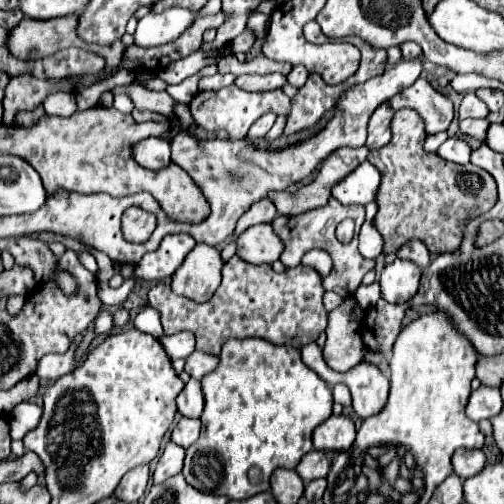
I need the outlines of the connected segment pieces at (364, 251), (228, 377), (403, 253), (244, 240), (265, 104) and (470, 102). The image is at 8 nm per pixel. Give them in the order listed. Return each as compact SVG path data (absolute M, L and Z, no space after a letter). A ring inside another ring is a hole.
M363 222L359 232L359 252L363 258L375 260L383 252L383 238L373 226L373 222Z
M259 338L229 340L223 344L219 354L219 366L203 378L205 408L201 414L201 436L185 452L183 476L185 480L205 492L219 494L231 500L245 500L259 492L269 490L269 476L277 468L295 468L299 460L313 448L311 434L315 426L325 422L331 416L333 396L327 390L327 384L303 364L299 349L289 346L277 346ZM257 466L263 472L259 484L251 484L247 478L249 468Z
M411 240L411 242L407 242L405 246L401 246L401 250L397 250L397 258L401 258L401 260L411 260L411 262L419 264L421 270L425 270L425 268L431 264L429 250L427 250L425 244L419 242L419 240Z
M271 224L251 226L237 238L237 254L249 264L271 264L279 260L281 252L283 242Z
M235 84L221 88L217 92L197 92L197 96L189 102L189 110L195 124L207 132L225 134L227 140L243 140L251 124L255 124L255 120L259 120L263 114L273 112L277 116L279 114L287 116L291 112L291 106L293 106L293 100L281 88L271 92L247 92L237 88Z
M465 94L459 106L459 120L465 118L487 118L489 110L483 100L479 100L475 94Z

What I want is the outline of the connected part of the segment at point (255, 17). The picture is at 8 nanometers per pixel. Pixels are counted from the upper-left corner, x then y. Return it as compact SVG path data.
M251 12L249 14L249 20L247 20L247 30L251 30L253 32L253 36L257 38L257 40L261 40L261 38L265 38L265 34L267 34L267 20L269 20L269 16L265 16L265 14L261 14L261 12Z

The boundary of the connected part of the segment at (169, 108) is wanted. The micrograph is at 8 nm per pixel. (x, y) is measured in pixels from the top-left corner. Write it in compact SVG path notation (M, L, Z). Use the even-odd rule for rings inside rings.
M129 84L129 86L119 86L115 90L121 90L123 94L127 94L137 110L151 110L151 112L159 112L163 116L173 116L173 104L175 100L167 94L167 92L153 92L147 90L141 84Z

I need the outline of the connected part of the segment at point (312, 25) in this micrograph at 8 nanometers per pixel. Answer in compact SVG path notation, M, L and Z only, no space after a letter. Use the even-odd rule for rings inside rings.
M316 20L309 21L309 24L304 26L303 34L307 41L315 42L315 44L321 44L321 42L327 42L327 40L329 40L329 38L319 30L319 24L317 24Z

